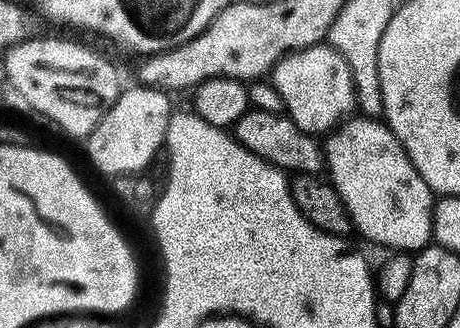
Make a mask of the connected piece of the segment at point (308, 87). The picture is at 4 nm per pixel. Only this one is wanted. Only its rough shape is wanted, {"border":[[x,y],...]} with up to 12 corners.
{"border":[[328,44],[271,71],[284,113],[325,136],[354,113],[347,60]]}

